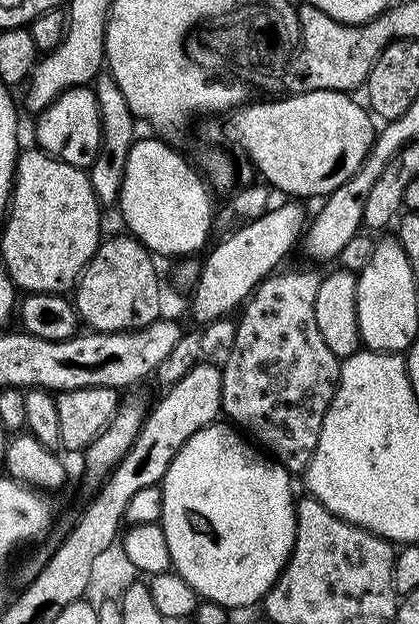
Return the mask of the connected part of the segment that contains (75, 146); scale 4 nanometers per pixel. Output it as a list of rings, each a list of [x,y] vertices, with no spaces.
[[[92,86],[67,89],[62,95],[55,97],[55,101],[47,105],[47,109],[40,111],[36,119],[36,146],[40,150],[67,161],[67,165],[82,169],[88,169],[93,164],[101,148],[101,114]]]

